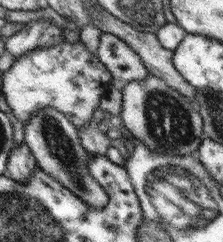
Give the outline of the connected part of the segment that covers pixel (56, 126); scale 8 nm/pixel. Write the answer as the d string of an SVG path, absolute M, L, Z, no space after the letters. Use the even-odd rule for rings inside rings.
M48 106L38 110L30 122L24 124L24 143L32 150L36 158L38 170L48 174L72 194L76 194L88 208L102 210L108 204L108 193L104 187L92 177L88 166L89 152L82 146L77 128L68 120L64 113Z

